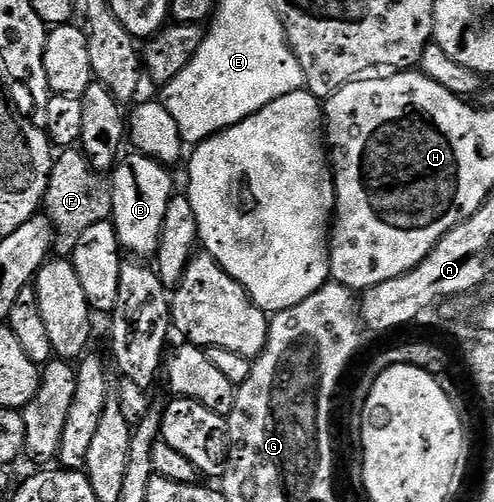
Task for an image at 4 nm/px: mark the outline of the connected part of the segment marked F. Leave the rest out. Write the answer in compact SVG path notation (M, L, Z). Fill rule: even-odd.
M77 147L59 151L54 157L54 165L48 178L44 215L54 227L53 255L58 258L73 257L76 242L96 222L110 220L112 210L111 185L103 173L97 172L88 158Z

